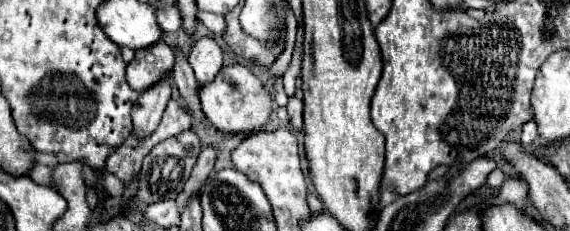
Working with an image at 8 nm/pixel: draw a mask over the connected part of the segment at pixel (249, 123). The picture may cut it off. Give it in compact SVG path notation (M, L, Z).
M243 64L223 66L211 84L201 86L199 98L201 98L201 110L207 116L207 120L225 134L259 132L269 124L273 112L273 98L269 90L255 76L255 72Z

